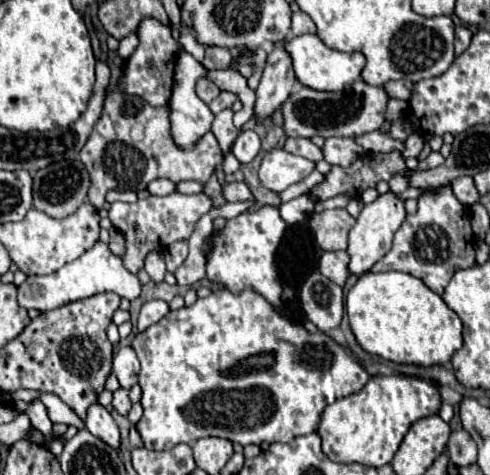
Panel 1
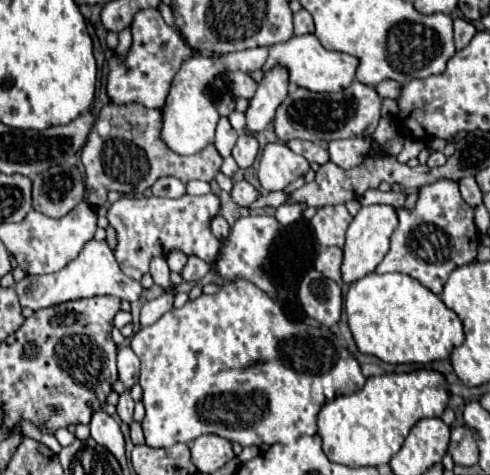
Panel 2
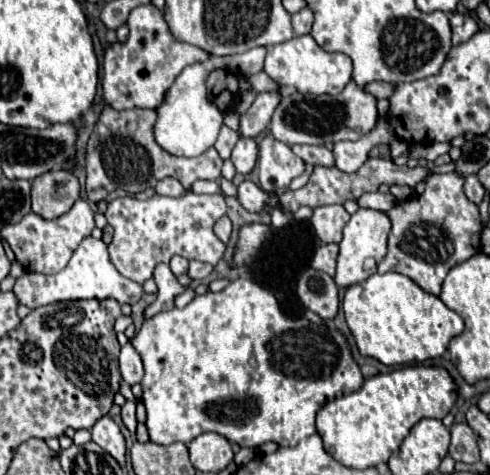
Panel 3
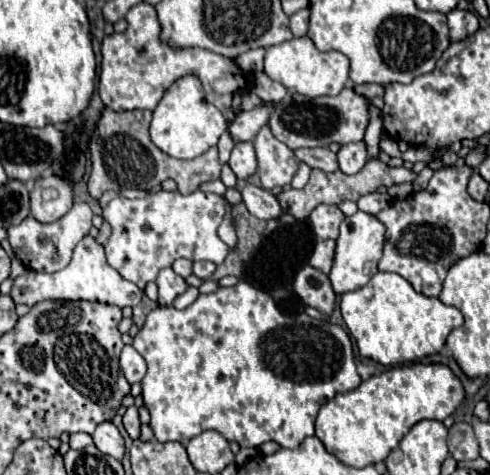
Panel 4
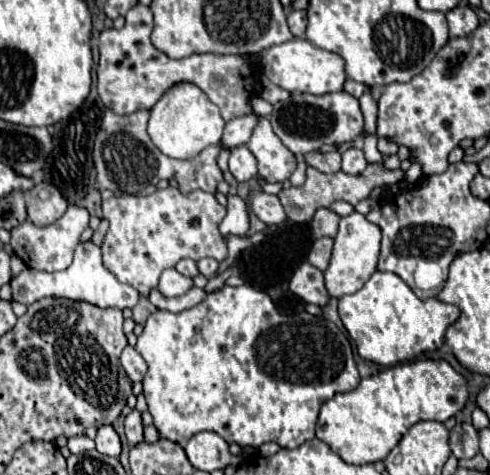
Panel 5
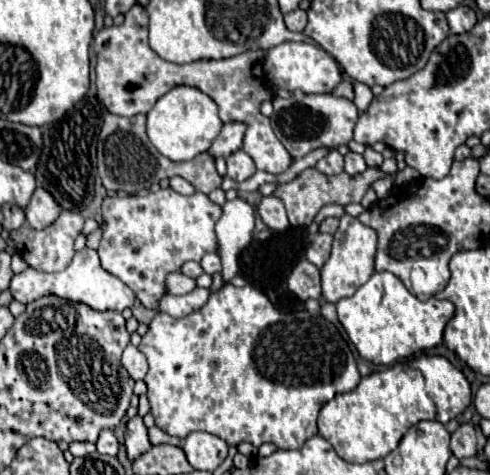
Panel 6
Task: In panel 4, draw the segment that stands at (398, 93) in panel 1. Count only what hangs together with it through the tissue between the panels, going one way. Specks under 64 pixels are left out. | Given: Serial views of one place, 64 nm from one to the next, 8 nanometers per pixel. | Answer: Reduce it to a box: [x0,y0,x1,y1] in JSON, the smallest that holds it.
[352,84,384,98]

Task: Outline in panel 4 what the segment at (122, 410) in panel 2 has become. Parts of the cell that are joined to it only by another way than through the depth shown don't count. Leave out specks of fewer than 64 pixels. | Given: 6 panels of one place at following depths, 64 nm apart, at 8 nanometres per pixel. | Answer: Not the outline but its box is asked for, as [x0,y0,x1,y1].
[124,406,140,440]

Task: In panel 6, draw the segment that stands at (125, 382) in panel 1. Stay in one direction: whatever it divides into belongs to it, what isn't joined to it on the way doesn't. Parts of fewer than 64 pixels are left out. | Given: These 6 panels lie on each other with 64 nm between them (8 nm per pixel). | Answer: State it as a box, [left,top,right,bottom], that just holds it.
[122,344,148,380]

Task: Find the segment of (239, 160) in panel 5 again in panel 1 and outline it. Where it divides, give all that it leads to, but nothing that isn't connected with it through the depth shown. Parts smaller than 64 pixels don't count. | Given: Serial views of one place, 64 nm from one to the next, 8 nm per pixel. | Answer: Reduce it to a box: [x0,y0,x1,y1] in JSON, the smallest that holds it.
[232,130,260,164]

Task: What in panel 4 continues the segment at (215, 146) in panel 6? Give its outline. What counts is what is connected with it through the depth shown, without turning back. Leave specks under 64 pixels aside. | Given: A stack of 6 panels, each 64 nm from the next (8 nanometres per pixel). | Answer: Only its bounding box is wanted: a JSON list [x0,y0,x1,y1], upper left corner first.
[228,104,272,142]

